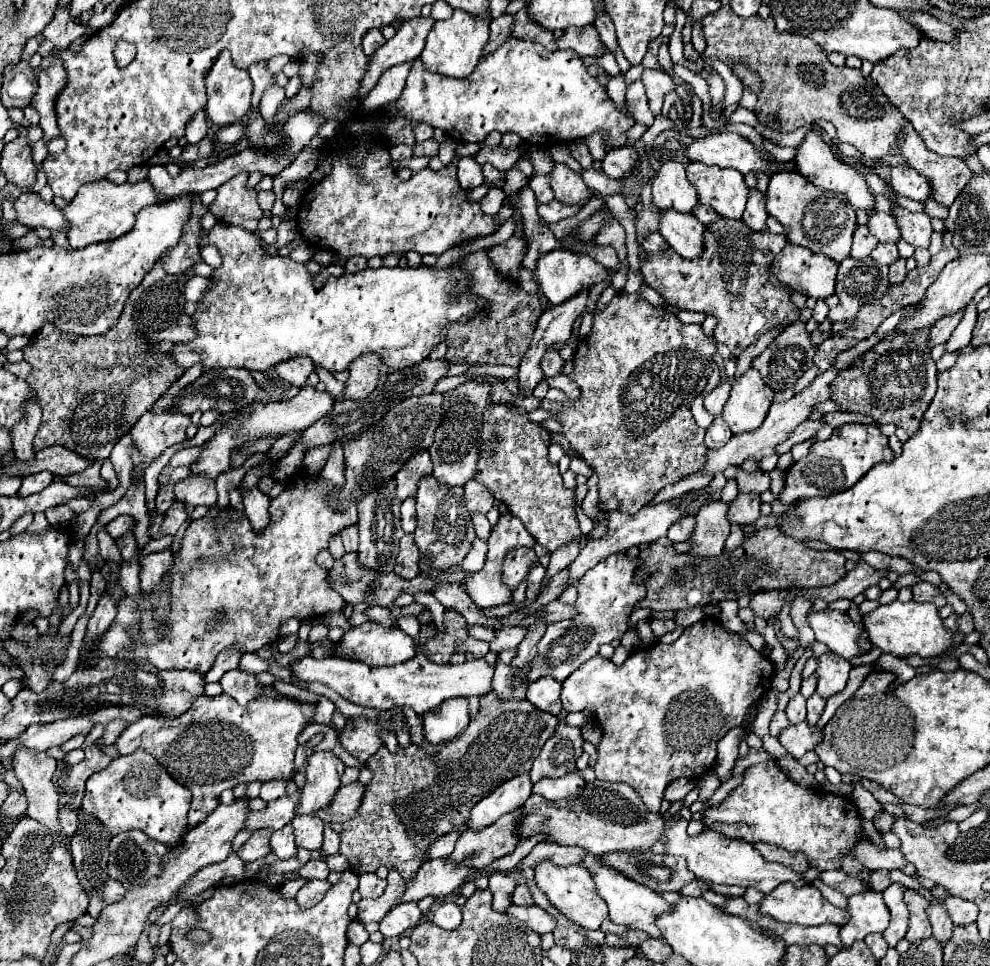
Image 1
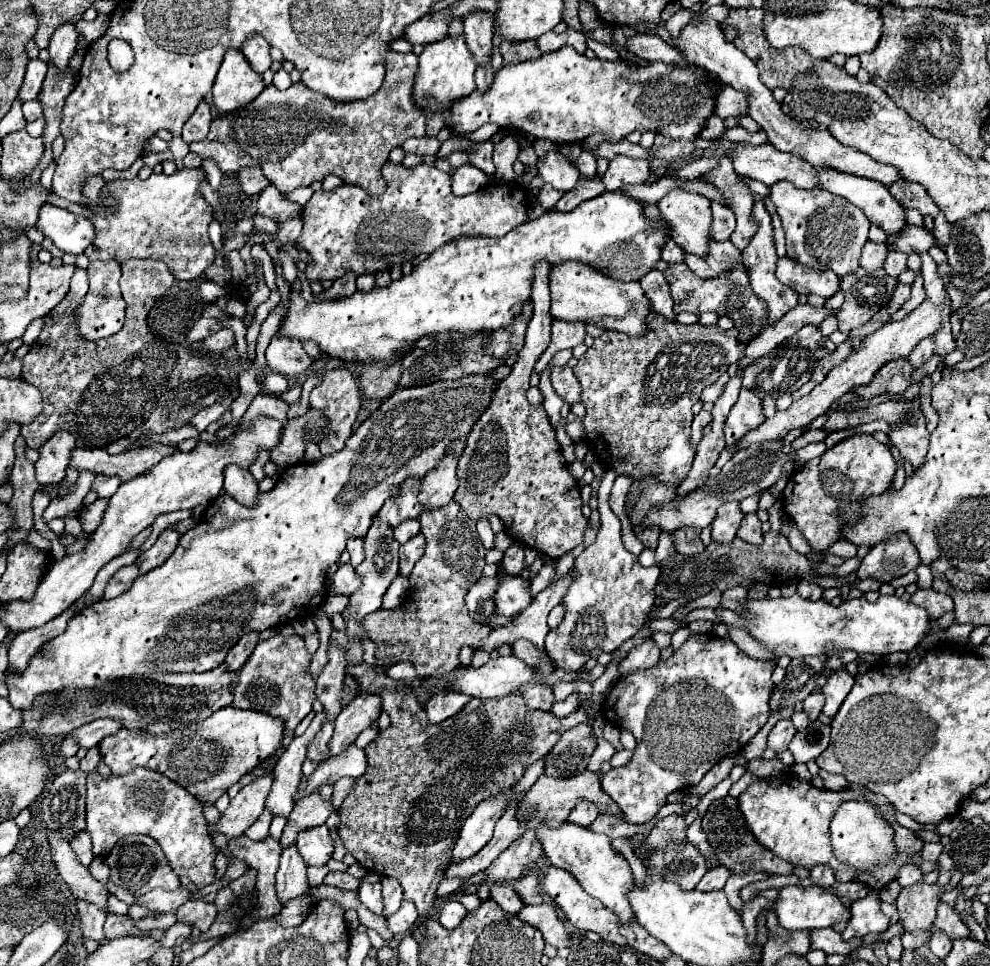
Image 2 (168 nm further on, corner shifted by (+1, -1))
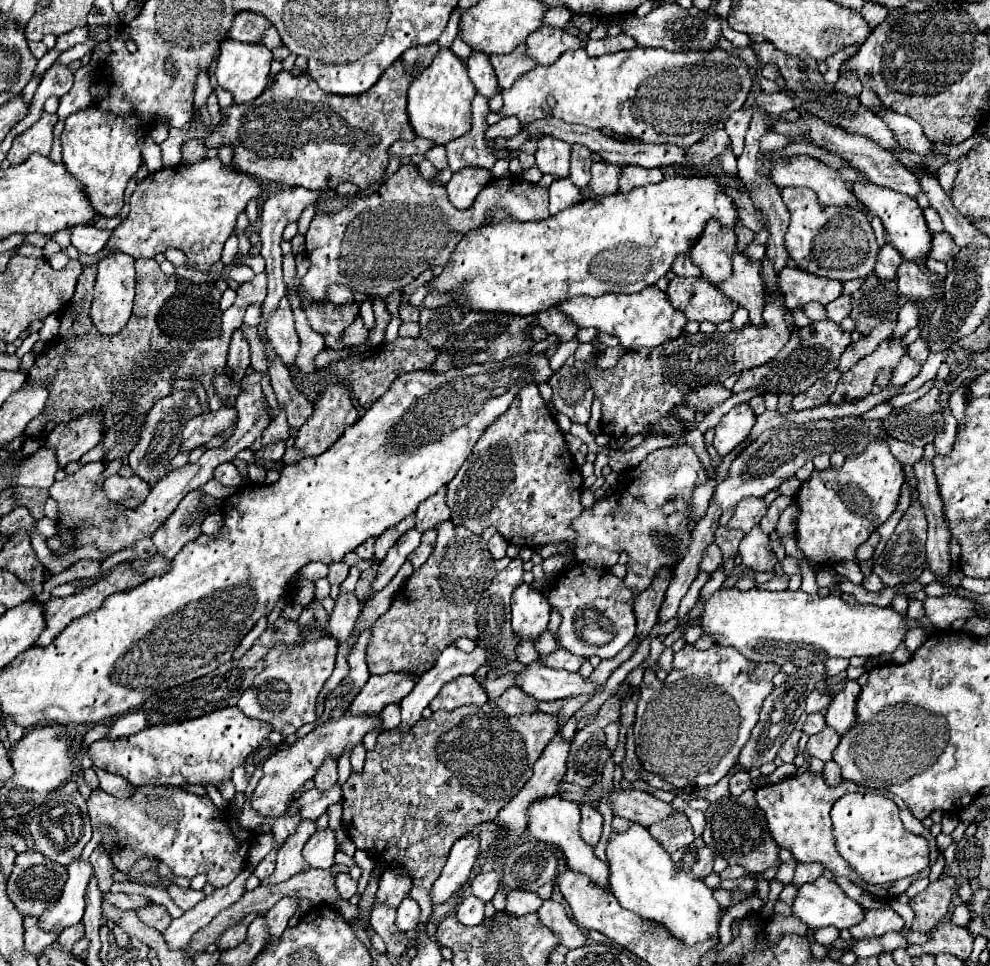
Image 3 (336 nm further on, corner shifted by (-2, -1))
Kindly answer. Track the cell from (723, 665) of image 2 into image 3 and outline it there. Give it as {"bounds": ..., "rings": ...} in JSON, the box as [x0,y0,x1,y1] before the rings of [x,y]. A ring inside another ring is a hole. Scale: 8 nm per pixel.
{"bounds":[634,644,780,788],"rings":[[[686,644],[680,652],[674,654],[672,672],[664,682],[656,678],[654,670],[644,672],[644,680],[640,684],[640,698],[636,708],[634,736],[636,736],[636,754],[646,772],[658,774],[662,780],[672,784],[674,788],[694,788],[694,786],[712,786],[722,780],[728,770],[736,764],[740,750],[750,740],[752,728],[758,724],[758,714],[762,710],[764,698],[774,690],[772,678],[780,672],[778,664],[762,664],[744,658],[732,646],[710,646],[708,650],[698,650],[694,644]],[[716,694],[724,694],[728,702],[732,702],[732,710],[744,718],[744,722],[736,722],[736,730],[728,734],[728,750],[716,758],[712,750],[700,750],[700,754],[684,754],[676,742],[668,742],[672,734],[668,734],[668,726],[684,714],[684,706],[692,710],[692,706],[700,706],[700,702],[708,702],[708,698],[716,698]]]}

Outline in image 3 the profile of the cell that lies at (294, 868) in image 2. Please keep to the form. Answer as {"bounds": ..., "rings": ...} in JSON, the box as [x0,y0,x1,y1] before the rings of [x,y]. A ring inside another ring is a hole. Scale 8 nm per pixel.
{"bounds":[266,896,302,942],"rings":[[[284,896],[272,910],[268,910],[268,916],[266,916],[266,926],[270,930],[270,938],[268,942],[276,940],[284,928],[288,926],[288,920],[292,916],[302,916],[302,908],[300,908],[300,900],[298,898],[290,898],[290,896]]]}

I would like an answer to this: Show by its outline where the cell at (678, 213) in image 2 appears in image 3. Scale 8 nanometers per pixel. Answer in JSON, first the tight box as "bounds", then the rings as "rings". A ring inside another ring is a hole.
{"bounds":[690,220,736,284],"rings":[[[710,220],[704,226],[704,234],[692,244],[690,258],[712,284],[718,284],[732,274],[734,242],[736,236],[732,230],[724,228],[716,220]]]}

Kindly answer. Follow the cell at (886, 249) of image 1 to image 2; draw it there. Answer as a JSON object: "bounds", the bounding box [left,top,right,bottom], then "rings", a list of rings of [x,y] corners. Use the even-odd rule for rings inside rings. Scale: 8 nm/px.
{"bounds":[883,252,907,278],"rings":[[[889,252],[883,270],[885,270],[889,276],[897,278],[901,272],[907,270],[907,254],[901,254],[901,252]]]}

